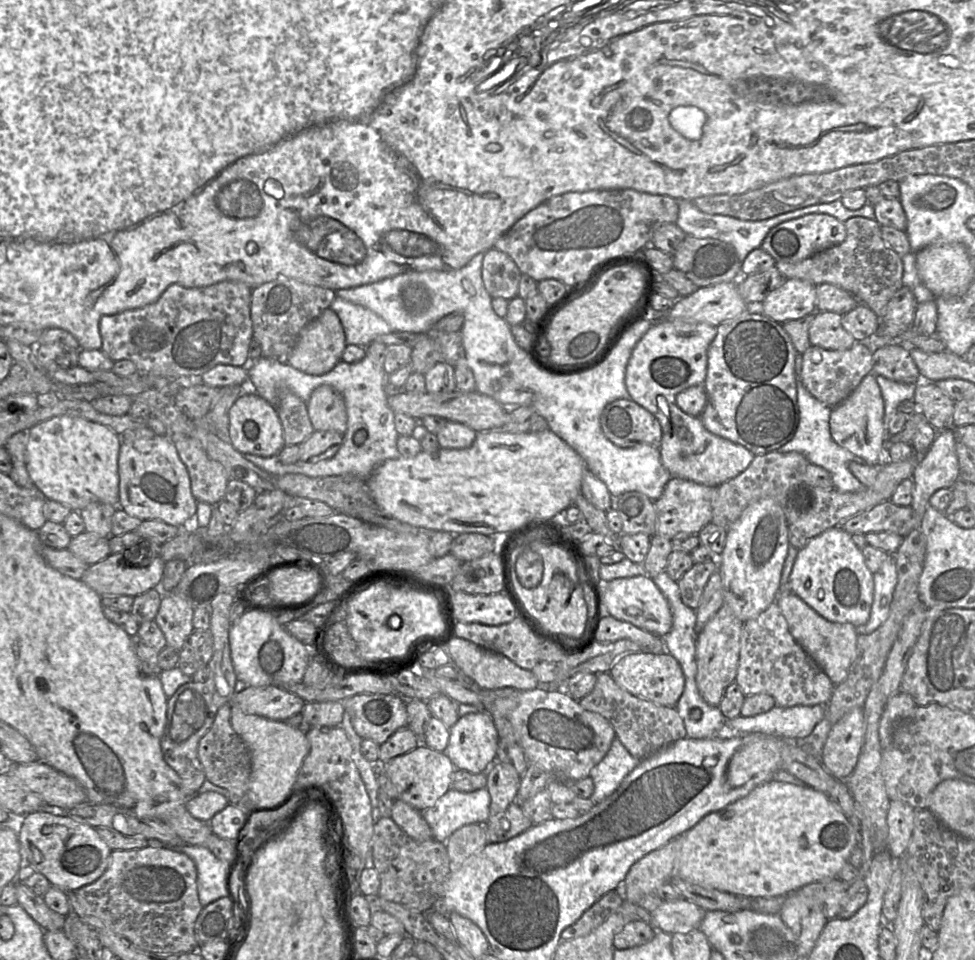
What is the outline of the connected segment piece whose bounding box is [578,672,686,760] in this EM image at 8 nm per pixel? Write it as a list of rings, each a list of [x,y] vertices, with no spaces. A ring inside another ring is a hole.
[[[608,672],[596,673],[596,675],[597,680],[593,690],[578,702],[585,710],[606,718],[612,725],[616,738],[632,756],[642,760],[686,737],[684,722],[675,706],[661,706],[629,693],[616,683]]]

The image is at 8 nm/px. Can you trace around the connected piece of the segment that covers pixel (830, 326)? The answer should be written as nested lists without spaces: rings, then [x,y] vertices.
[[[816,311],[809,328],[809,340],[812,345],[827,350],[849,349],[855,338],[844,329],[842,315],[831,311]]]

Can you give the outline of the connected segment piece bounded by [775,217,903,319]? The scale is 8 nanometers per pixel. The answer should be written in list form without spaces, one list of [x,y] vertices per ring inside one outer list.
[[[852,217],[844,222],[845,240],[822,250],[800,262],[777,261],[775,267],[786,279],[802,279],[815,286],[828,283],[847,290],[861,304],[867,305],[881,319],[894,294],[903,287],[901,257],[889,247],[881,236],[881,225],[875,219]]]

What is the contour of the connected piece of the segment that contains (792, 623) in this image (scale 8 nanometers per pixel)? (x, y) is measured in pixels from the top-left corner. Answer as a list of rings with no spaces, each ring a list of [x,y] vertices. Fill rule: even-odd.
[[[791,591],[779,593],[776,602],[796,642],[835,685],[843,682],[856,655],[856,641],[860,630],[851,623],[836,623],[826,620]]]

